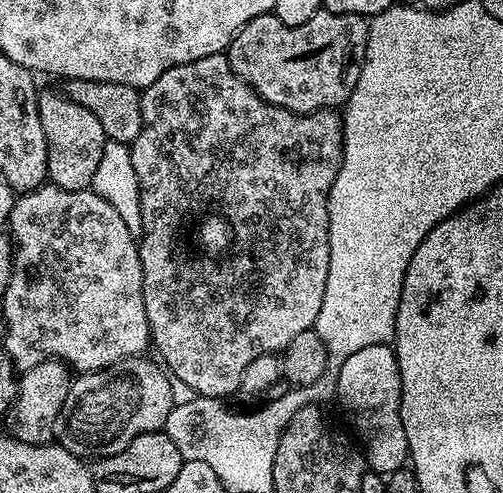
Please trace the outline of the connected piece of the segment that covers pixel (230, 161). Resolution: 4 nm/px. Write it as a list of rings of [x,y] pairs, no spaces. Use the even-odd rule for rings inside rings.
[[[227,54],[211,55],[210,57],[202,57],[193,63],[186,65],[178,65],[166,69],[166,73],[162,73],[162,77],[158,77],[158,81],[154,81],[149,87],[140,91],[140,108],[142,109],[142,129],[138,133],[138,137],[130,145],[131,158],[134,173],[137,175],[137,187],[140,190],[140,209],[141,209],[141,229],[142,232],[138,236],[138,246],[140,248],[140,260],[142,261],[142,281],[144,282],[144,300],[146,301],[146,317],[148,318],[148,329],[150,332],[150,343],[160,356],[159,362],[163,364],[169,371],[169,374],[179,383],[179,381],[188,388],[194,390],[199,398],[208,399],[226,399],[226,396],[239,390],[242,375],[246,371],[246,365],[250,365],[250,361],[254,361],[254,357],[262,357],[263,355],[275,355],[283,352],[285,347],[290,345],[290,341],[294,341],[294,337],[298,337],[298,333],[310,331],[315,328],[316,318],[318,317],[318,309],[322,309],[322,297],[326,293],[326,277],[330,269],[330,241],[328,240],[328,194],[334,185],[334,177],[338,177],[338,169],[342,165],[342,153],[344,152],[344,120],[335,110],[325,109],[322,111],[311,111],[308,115],[299,115],[293,111],[282,109],[273,103],[265,103],[264,99],[255,89],[246,81],[242,81],[232,72],[232,67],[228,64]],[[209,213],[219,215],[220,218],[228,222],[228,228],[232,230],[232,242],[230,244],[230,254],[221,263],[211,263],[210,260],[200,260],[194,252],[188,251],[188,247],[184,244],[184,226],[197,217],[207,216]]]

